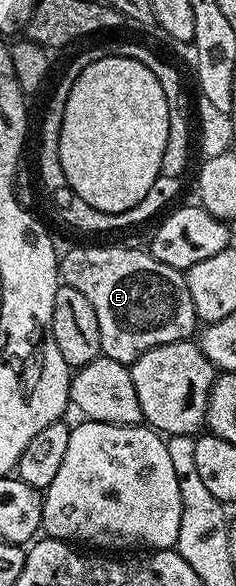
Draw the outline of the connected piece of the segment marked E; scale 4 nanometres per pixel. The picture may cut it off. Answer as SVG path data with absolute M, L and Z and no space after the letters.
M81 245L66 253L64 250L59 257L60 280L75 287L75 291L83 291L87 303L95 310L95 319L99 319L102 354L128 366L143 351L190 340L199 329L184 272L159 263L152 253L141 249L128 249L125 245Z

